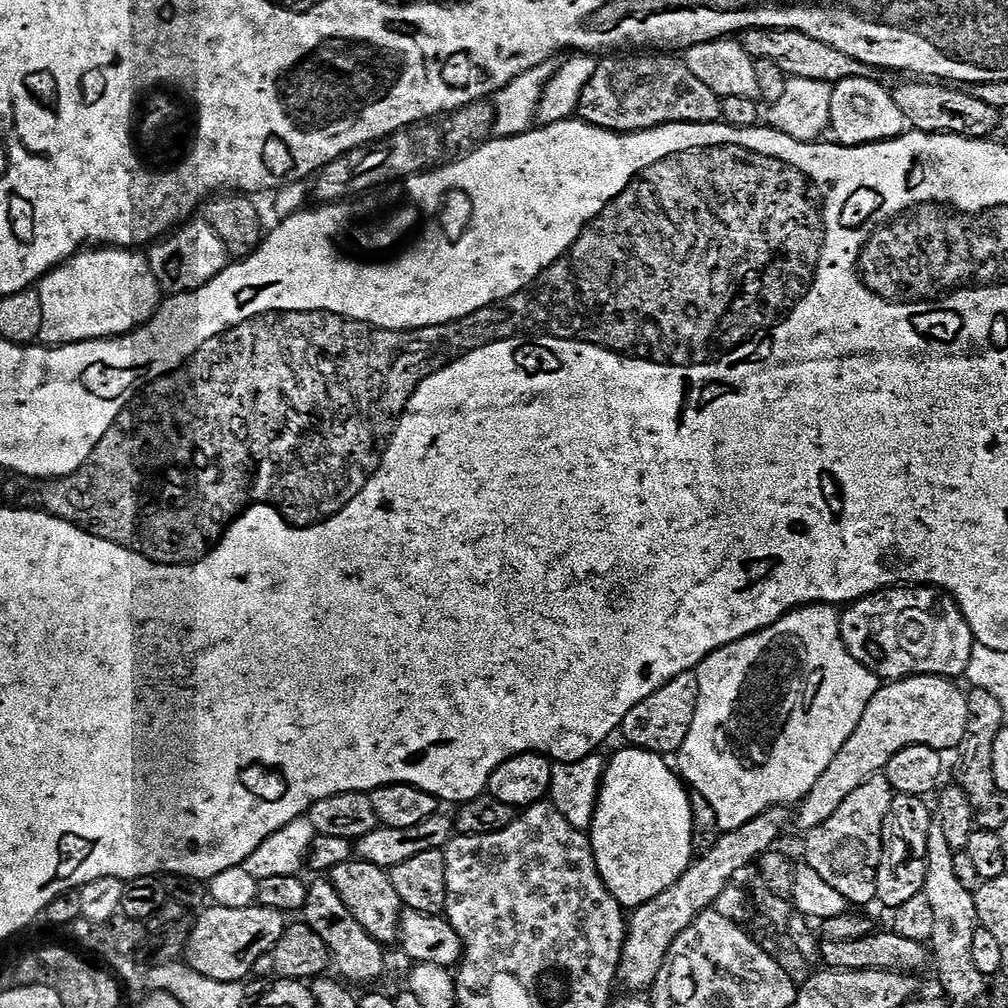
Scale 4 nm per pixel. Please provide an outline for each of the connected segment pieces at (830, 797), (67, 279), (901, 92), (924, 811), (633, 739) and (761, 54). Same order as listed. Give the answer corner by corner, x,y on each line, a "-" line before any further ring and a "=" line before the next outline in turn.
907,676
904,680
893,680
891,682
881,683
880,689
870,698
870,706
859,720
858,726
854,726
854,734
846,738
846,746
838,750
834,760
827,767
822,778
818,778
813,788
804,796
802,803
799,805
800,813
795,813
794,824
803,830
811,830
822,826
858,786
862,786
864,780
868,780
874,775
883,773
888,763
898,753
906,747
918,746
932,747
934,751
941,754
947,753
947,748
952,750
959,749
962,738
966,734
966,722
968,721
968,698
965,689
960,689
955,679
947,676
=
93,247
81,250
41,278
38,291
42,298
42,330
39,343
44,346
77,344
87,340
114,340
141,328
152,319
162,303
162,293
150,270
147,255
140,250
=
918,82
922,84
900,84
894,88
892,97
898,102
898,110
902,110
907,127
917,132
933,132
943,136
968,136
971,140
983,140
993,135
992,131
1000,124
1001,109
986,106
986,102
978,102
971,91
949,86
944,82
=
897,792
890,802
890,810
886,814
886,822
882,830
882,858
876,871
876,900
884,903
888,910
902,906
902,902
921,895
926,882
926,866
928,865
928,839
930,826
934,823
933,809
928,806
924,796
911,796
=
691,671
678,674
678,678
654,690
650,698
638,702
638,706
626,714
618,732
628,739
625,741
631,747
657,752
659,756
668,758
679,752
682,742
686,742
686,734
690,734
694,722
694,710
698,710
698,678
695,671
=
746,28
739,33
738,39
742,50
746,50
753,60
774,62
782,66
789,78
818,80
835,86
846,78
871,77
874,72
871,65
863,64
858,58
850,58
850,54
842,54
842,50
834,50
834,46
826,46
826,42
810,38
810,34
802,34
793,28

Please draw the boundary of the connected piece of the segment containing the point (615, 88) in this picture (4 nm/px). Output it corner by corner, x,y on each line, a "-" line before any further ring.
648,54
652,56
620,56
617,60
601,59
596,65
596,73
594,78
590,78
590,82
586,82
586,90
582,90
582,98
580,99
580,107
578,109
579,119
586,124
593,124
596,128
605,128
607,132
645,132
651,128
660,128
664,124
715,124
721,119
721,101
722,97
714,94
714,90
710,90
710,86
706,86
706,82
701,82
692,71
690,66
686,66
683,59
674,57
672,54

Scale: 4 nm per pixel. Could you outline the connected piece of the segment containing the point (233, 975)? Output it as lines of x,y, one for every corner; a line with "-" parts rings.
208,906
197,916
200,917
195,917
192,925
186,963
198,974
223,984
247,981
247,976
255,973
258,958
273,948
286,927
285,913
259,906
242,910

